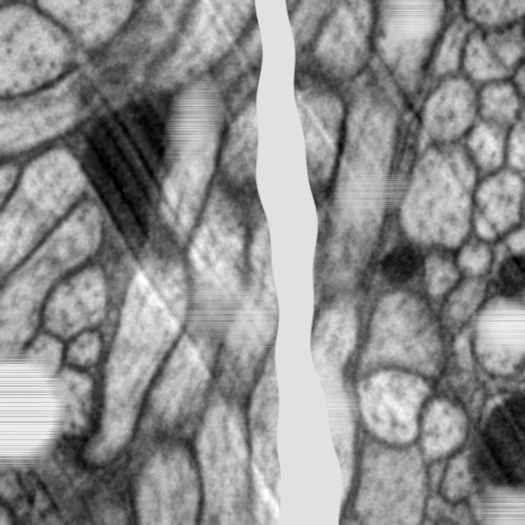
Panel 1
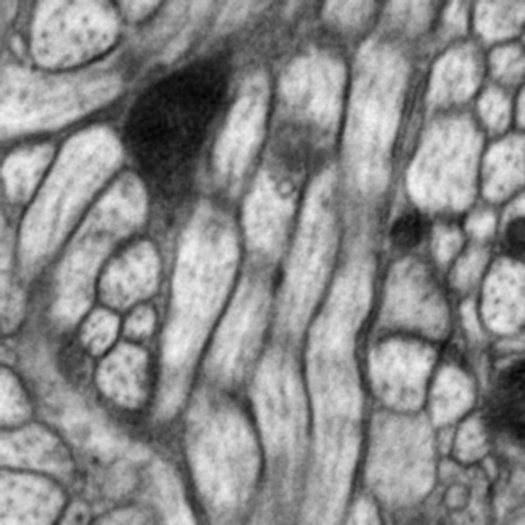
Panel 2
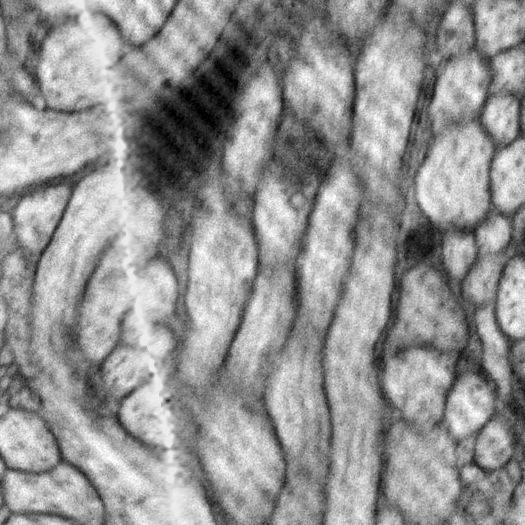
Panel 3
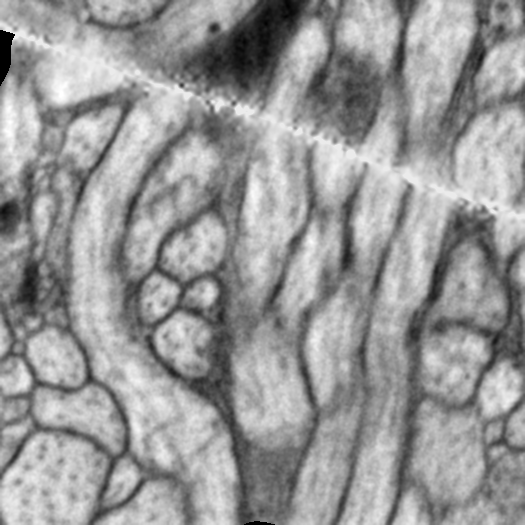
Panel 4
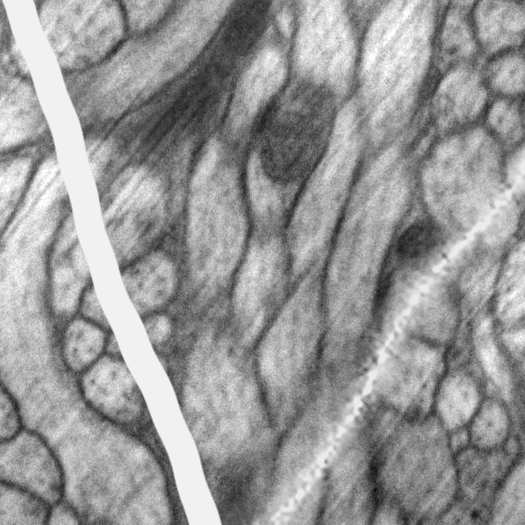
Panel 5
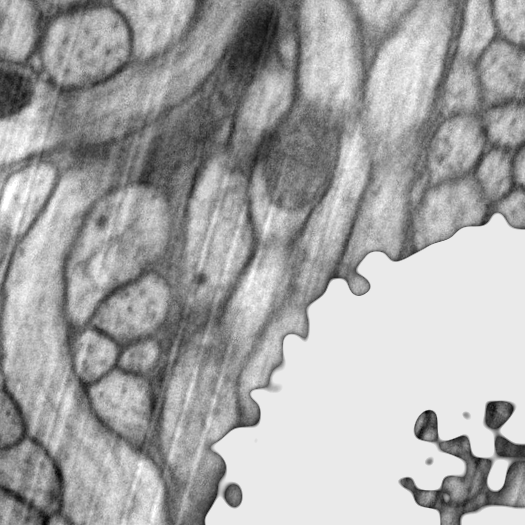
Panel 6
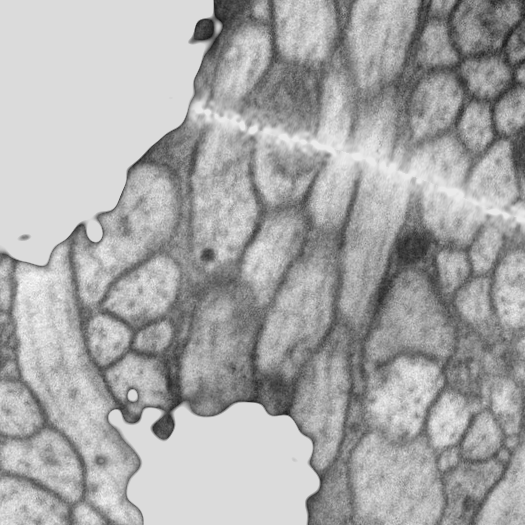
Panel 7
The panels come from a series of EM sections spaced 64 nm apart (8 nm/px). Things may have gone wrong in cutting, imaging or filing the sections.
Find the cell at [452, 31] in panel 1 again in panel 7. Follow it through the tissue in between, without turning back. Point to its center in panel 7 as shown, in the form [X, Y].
[433, 49]

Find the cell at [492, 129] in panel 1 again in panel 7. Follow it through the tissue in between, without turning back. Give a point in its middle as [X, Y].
[475, 128]

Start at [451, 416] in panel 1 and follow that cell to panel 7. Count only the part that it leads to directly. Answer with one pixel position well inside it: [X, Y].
[448, 419]

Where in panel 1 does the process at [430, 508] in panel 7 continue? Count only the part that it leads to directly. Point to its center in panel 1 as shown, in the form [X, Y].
[391, 494]

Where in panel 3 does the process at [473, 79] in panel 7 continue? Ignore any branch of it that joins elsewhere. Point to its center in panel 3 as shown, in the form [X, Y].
[513, 71]

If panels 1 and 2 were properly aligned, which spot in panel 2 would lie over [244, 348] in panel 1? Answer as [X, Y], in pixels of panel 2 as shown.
[292, 314]

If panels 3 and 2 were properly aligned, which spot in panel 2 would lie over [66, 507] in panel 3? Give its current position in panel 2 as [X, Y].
[38, 465]

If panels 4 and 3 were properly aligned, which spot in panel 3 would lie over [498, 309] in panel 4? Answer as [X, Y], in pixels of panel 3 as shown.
[456, 332]

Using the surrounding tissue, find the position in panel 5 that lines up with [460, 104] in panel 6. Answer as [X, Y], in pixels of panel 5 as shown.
[456, 60]

